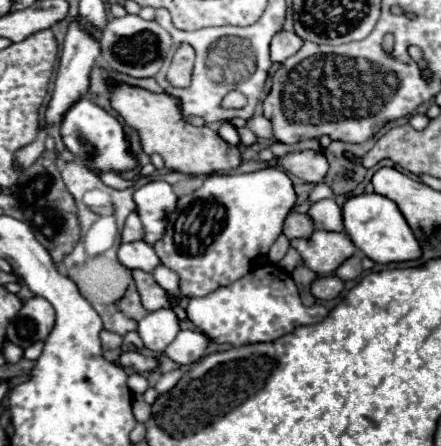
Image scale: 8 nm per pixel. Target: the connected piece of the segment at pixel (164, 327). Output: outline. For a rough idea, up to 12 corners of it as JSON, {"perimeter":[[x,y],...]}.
{"perimeter":[[172,308],[148,312],[138,334],[152,352],[164,348],[180,332]]}

